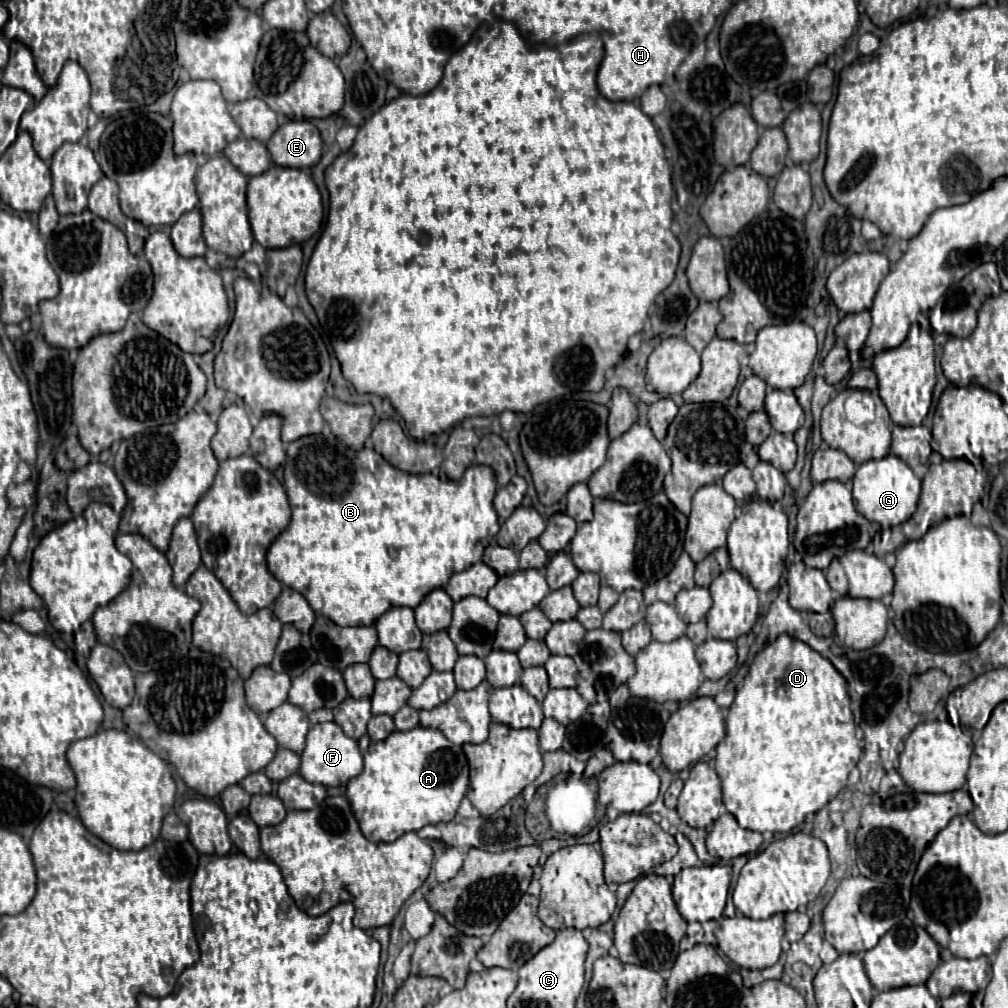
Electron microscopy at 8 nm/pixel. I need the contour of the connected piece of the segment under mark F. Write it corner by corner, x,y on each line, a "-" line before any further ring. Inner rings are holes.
324,722
314,724
306,736
306,748
302,752
302,764
300,764
300,776
304,780
310,780
314,784
322,786
344,786
348,780
358,776
362,772
362,754
358,750
358,742
342,732
342,728
336,722

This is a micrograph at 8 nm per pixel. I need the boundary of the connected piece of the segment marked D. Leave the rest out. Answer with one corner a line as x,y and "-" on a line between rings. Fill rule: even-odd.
778,636
778,640
774,644
768,644
762,652
756,654
742,688
738,690
734,704
730,706
728,712
728,720
726,720
726,738
718,744
716,748
716,772
720,778
722,788
722,800
730,814
734,814
734,818
738,820
738,824
742,828
748,830
756,830
756,832
772,832
779,834
779,840
786,838
788,834
794,832
804,832
810,834
814,832
814,813
822,810
830,800
834,800
838,796
838,792
846,786
849,774
856,775
856,766
863,756
864,749
864,730
858,726
852,716
850,710
850,696
848,696
848,684
844,680
844,676
826,660
822,658
818,652
814,652
808,644
802,644
800,640
790,640
790,636

